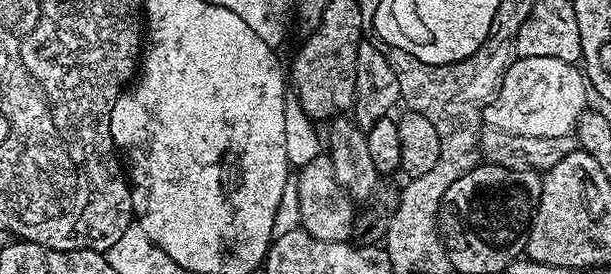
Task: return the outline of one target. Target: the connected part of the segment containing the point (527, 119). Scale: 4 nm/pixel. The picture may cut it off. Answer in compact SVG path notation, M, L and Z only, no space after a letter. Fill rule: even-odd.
M517 57L504 72L504 80L496 96L484 106L482 121L487 128L510 131L510 135L542 135L542 139L554 139L575 130L580 117L589 108L588 93L590 97L585 74L573 62L549 57Z

